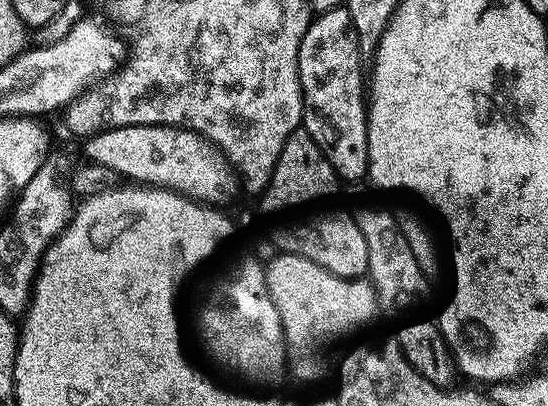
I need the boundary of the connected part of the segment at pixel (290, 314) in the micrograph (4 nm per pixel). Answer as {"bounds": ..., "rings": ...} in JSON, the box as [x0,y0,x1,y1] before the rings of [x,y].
{"bounds":[265,252,376,382],"rings":[[[285,252],[275,253],[275,258],[265,263],[266,287],[282,325],[282,338],[286,341],[288,370],[302,382],[314,382],[330,370],[330,358],[326,353],[333,342],[338,342],[358,318],[370,318],[376,314],[374,289],[362,278],[337,278],[332,272]]]}

